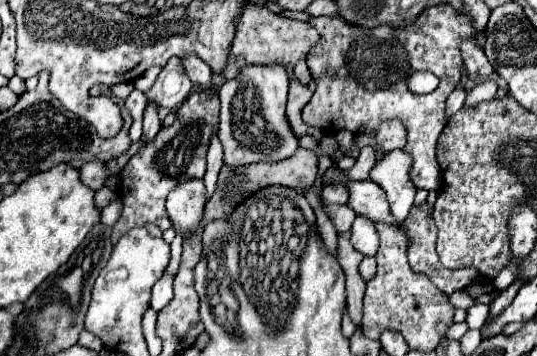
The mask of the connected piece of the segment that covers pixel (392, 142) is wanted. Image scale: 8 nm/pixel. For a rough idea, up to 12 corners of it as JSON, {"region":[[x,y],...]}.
{"region":[[399,120],[383,122],[375,134],[358,134],[359,146],[405,146],[405,126]]}

